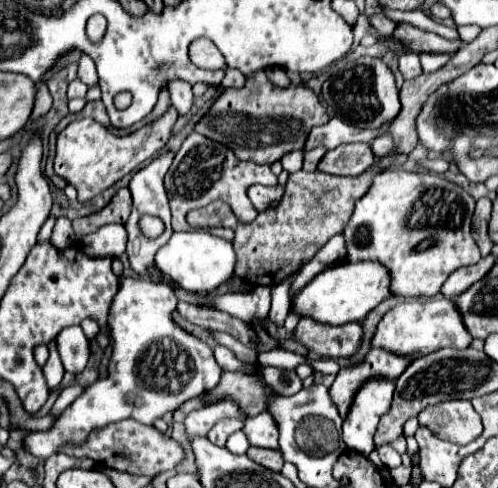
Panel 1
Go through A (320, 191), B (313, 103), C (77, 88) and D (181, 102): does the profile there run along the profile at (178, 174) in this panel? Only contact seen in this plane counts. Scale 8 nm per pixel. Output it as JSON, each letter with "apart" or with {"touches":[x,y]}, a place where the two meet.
{"A":{"touches":[229,208]},"B":{"touches":[230,149]},"C":"apart","D":"apart"}

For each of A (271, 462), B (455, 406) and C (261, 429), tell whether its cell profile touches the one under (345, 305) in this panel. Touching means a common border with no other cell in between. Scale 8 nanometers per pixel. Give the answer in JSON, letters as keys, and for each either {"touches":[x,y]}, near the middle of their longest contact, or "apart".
{"A":"apart","B":"apart","C":"apart"}

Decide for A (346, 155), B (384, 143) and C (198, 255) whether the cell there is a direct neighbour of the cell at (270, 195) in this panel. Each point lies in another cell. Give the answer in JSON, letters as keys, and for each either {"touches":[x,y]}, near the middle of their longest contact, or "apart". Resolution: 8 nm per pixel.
{"A":"apart","B":"apart","C":"apart"}

